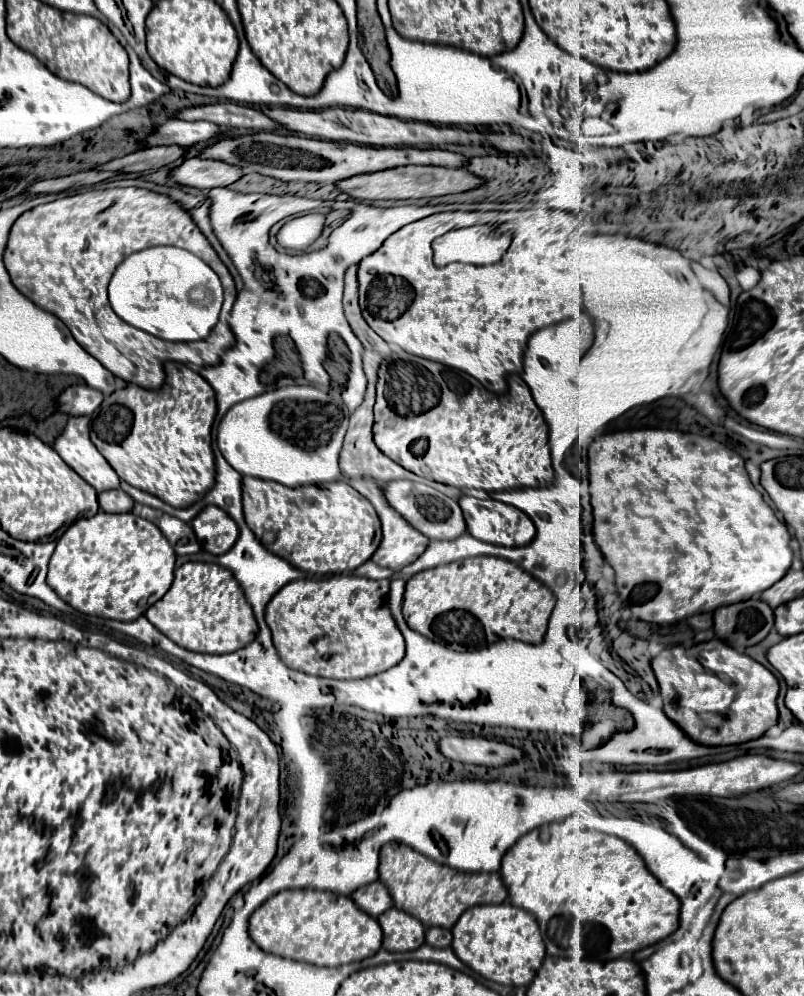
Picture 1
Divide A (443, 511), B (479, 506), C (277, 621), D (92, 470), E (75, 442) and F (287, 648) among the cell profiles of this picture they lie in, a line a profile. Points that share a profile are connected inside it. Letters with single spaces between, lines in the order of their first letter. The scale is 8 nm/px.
A
B
C F
D E

